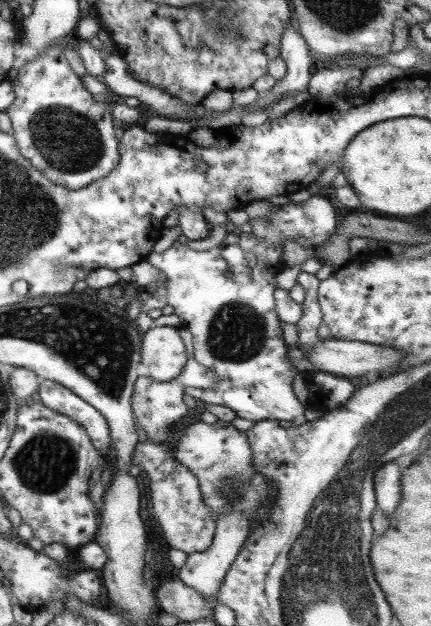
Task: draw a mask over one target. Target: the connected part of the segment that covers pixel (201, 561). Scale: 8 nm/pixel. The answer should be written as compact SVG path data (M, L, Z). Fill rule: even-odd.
M233 509L230 515L219 515L215 520L214 536L211 540L211 545L205 552L189 553L183 565L178 569L177 576L183 584L189 588L194 588L200 592L205 598L214 598L216 590L223 580L223 575L229 568L231 561L237 556L241 544L245 542L245 538L250 532L250 524L239 511Z

